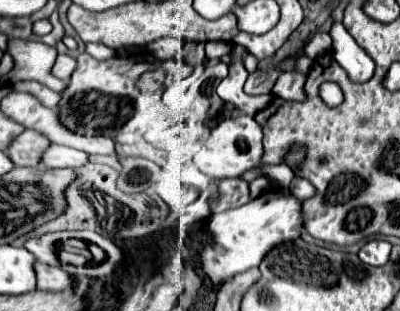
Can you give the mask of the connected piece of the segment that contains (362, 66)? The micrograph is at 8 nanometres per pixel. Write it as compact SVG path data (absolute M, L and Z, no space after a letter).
M332 23L330 37L334 41L334 59L348 71L348 77L356 83L368 81L374 75L374 61L362 47L358 47L358 43L352 39L352 35L344 29L342 23Z

